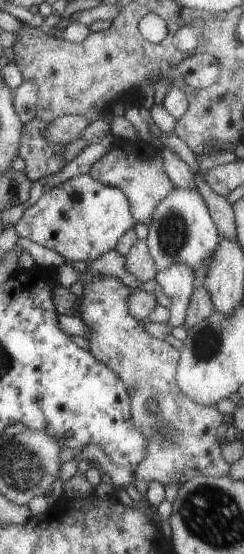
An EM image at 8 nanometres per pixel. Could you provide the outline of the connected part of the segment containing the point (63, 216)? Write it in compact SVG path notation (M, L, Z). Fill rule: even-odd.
M84 174L68 180L29 207L16 225L18 234L65 258L69 264L97 261L118 246L119 239L135 226L127 195Z

